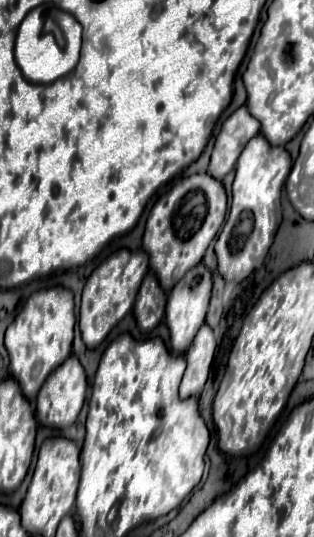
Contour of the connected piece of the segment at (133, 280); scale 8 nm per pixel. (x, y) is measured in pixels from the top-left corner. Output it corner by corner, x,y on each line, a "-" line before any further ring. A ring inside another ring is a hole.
128,249
116,251
100,267
92,271
92,275
84,285
82,305
80,305
80,331
82,331
82,341
86,343
88,349
96,349
112,331
112,327
132,309
138,287
146,273
148,273
146,253
128,251

